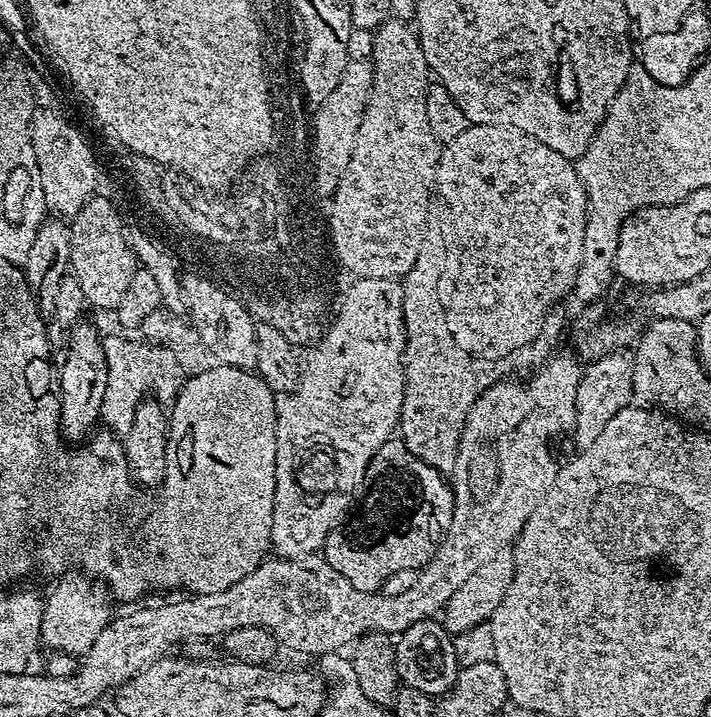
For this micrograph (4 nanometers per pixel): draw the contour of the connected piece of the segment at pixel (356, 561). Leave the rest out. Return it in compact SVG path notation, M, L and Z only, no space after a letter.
M354 522L354 526L341 523L328 536L322 555L352 586L360 591L376 592L383 589L390 574L398 574L398 570L411 568L420 570L430 563L438 547L438 536L434 533L434 524L412 522L412 530L408 530L404 538L392 538L390 542L366 542L366 526L362 522Z

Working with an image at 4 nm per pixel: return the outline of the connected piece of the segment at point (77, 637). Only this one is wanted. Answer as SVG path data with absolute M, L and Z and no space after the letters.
M68 574L55 581L56 589L44 600L44 613L40 623L39 639L45 644L46 649L53 653L68 653L77 658L83 657L98 634L105 630L109 621L114 616L114 611L108 605L107 595L99 596L90 585L89 581L80 574Z

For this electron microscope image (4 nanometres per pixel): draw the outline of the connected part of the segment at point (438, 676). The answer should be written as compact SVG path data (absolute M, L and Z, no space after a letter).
M420 619L399 634L394 661L399 683L403 687L413 688L433 698L443 698L455 687L462 665L449 629L440 620L432 619Z

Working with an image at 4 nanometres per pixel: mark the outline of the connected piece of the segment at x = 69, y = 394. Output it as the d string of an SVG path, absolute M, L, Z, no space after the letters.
M88 323L76 324L67 333L68 361L58 368L60 434L68 442L83 441L101 423L100 411L106 396L107 360L101 344L102 336L96 333L94 325Z

